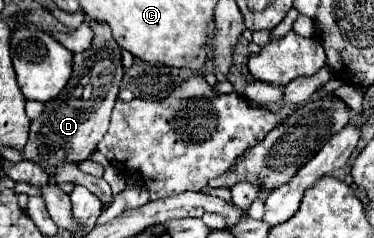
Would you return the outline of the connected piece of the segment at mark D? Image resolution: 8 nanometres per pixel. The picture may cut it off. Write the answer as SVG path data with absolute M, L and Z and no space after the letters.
M93 19L89 21L89 25L91 25L91 31L95 33L91 47L87 51L75 55L75 59L73 59L75 61L73 75L71 75L67 87L61 91L59 97L51 99L45 105L43 115L39 115L35 121L31 121L31 135L29 135L29 141L25 145L25 149L23 149L23 157L39 163L51 177L53 177L53 167L55 167L55 163L59 163L59 159L71 161L71 163L79 163L83 159L89 159L95 145L103 139L103 135L107 133L107 127L109 127L111 109L113 109L113 105L117 101L121 77L123 77L123 71L125 71L123 65L121 65L121 47L113 39L111 27L107 23L93 21Z

